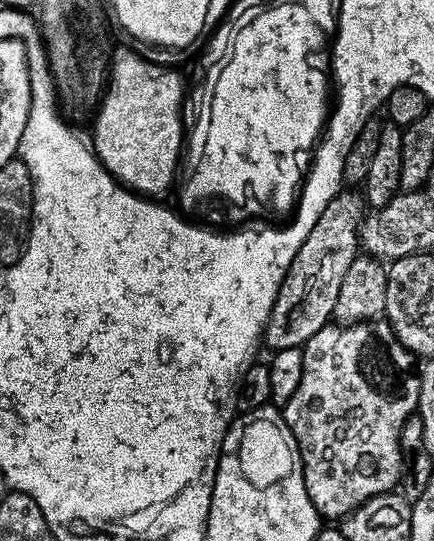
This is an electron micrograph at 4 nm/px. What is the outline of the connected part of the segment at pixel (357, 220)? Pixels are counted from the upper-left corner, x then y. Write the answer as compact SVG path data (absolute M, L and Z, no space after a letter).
M342 189L329 202L327 209L319 213L319 221L315 221L311 233L307 233L307 241L299 245L299 253L295 253L295 261L291 261L285 280L281 282L263 336L264 346L269 347L268 350L301 348L333 319L343 277L347 277L351 261L355 261L359 254L359 232L363 227L364 211L367 211L364 198L356 190Z

